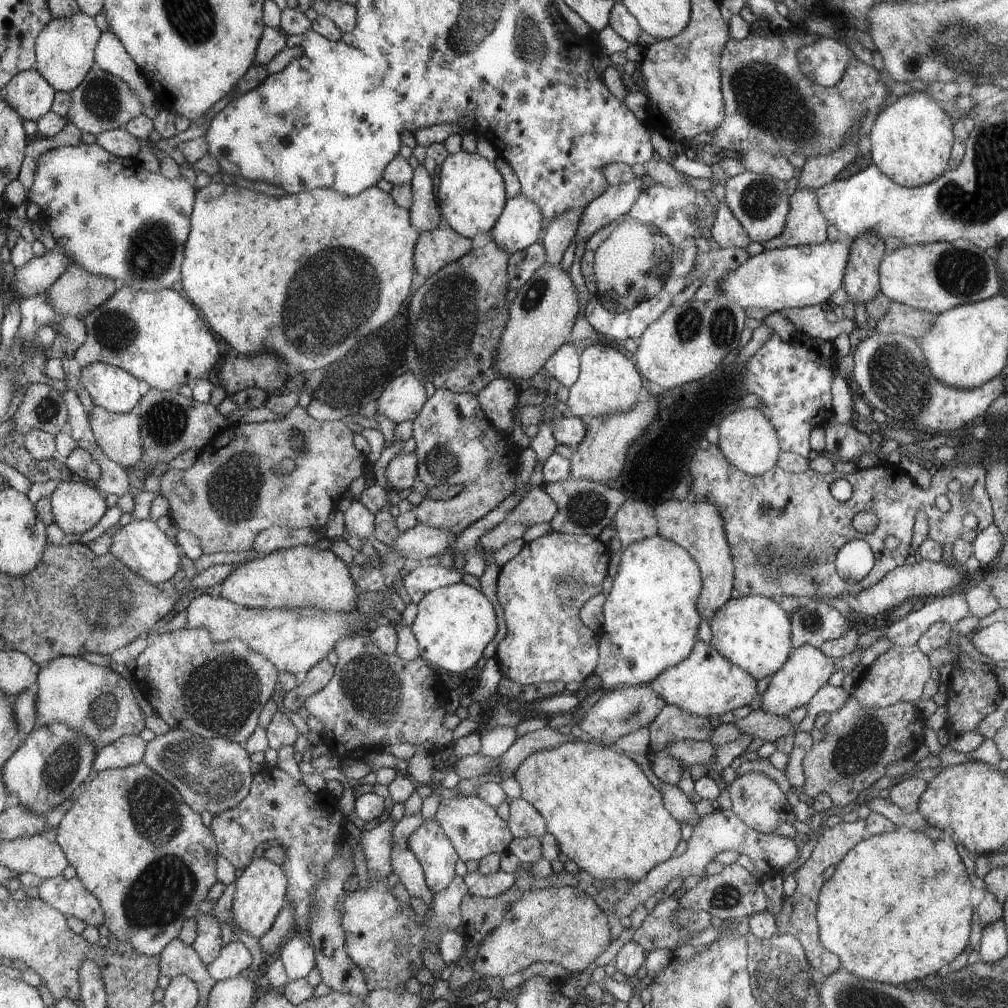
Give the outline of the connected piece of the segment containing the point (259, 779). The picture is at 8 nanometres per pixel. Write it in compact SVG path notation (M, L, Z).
M277 766L266 768L256 774L250 794L236 807L213 815L210 828L219 843L219 852L234 868L245 869L252 860L252 854L258 844L270 840L278 841L278 846L285 850L282 867L288 871L288 904L294 906L294 931L307 935L310 932L308 920L312 916L314 890L318 882L328 878L328 867L336 858L334 836L342 834L342 826L328 818L322 796L312 794L304 782L297 781L286 771Z

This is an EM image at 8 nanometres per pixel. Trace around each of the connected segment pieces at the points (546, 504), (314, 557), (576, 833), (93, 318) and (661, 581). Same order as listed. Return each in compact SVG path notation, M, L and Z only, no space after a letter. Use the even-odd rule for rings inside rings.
M532 486L522 500L507 514L506 520L531 525L550 522L558 512L558 505L543 488Z
M314 545L294 546L269 552L264 558L241 561L221 584L220 597L253 609L316 608L350 614L358 596L343 559L330 549L323 551Z
M586 738L566 740L556 748L528 755L513 776L520 784L520 798L529 801L546 818L548 832L555 836L561 852L598 880L641 881L648 871L670 859L680 842L679 821L664 808L662 794L626 753L619 754Z
M123 286L106 303L89 312L83 321L86 325L87 338L74 354L76 362L81 367L96 362L115 365L151 384L154 390L174 392L184 384L188 384L190 380L198 380L220 358L218 342L210 332L208 324L200 318L198 310L178 294L178 289L142 292Z
M656 535L632 542L621 549L618 573L612 591L602 606L604 622L600 636L600 664L596 676L604 690L620 686L648 685L670 666L676 666L691 655L700 624L698 604L703 592L702 570L695 558L679 544Z

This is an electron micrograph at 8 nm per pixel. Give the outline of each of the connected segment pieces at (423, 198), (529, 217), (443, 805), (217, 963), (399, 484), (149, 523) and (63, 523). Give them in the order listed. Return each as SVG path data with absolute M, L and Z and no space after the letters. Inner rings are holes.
M419 164L413 170L413 177L410 182L412 186L412 224L420 228L421 232L437 229L442 220L442 206L436 203L434 195L433 174L429 173L427 168Z
M521 194L509 198L491 236L512 254L536 247L543 239L542 209Z
M458 796L441 800L435 819L443 825L444 832L450 837L456 852L459 852L460 860L464 863L475 863L491 854L500 854L504 858L510 853L514 840L510 825L498 816L495 808L486 804L480 797Z
M232 939L222 947L218 958L206 968L218 982L238 976L242 970L249 968L250 964L252 964L250 950L241 941Z
M400 452L394 456L385 472L389 488L404 496L413 488L414 480L418 476L416 465L417 456L415 452L410 454Z
M135 519L126 526L120 527L116 532L114 531L111 540L112 544L109 553L112 556L119 557L128 568L132 569L132 572L144 577L144 580L148 580L150 584L158 586L166 583L167 580L174 577L174 574L180 568L178 546L170 540L168 535L158 528L155 520Z
M86 482L54 483L49 490L54 523L66 534L84 534L106 514L106 498Z

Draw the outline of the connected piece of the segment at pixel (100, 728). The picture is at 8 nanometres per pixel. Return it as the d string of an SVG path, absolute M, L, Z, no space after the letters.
M64 655L42 665L36 684L38 725L67 724L92 740L98 751L123 736L136 736L144 730L144 714L134 700L130 682L110 667L92 664L82 657Z

